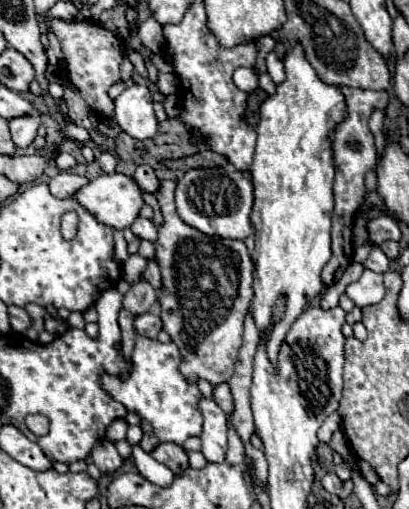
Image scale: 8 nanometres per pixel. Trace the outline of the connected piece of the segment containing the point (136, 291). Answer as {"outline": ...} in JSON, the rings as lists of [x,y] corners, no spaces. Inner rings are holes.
{"outline":[[[139,281],[135,285],[131,285],[131,289],[125,295],[125,309],[129,311],[137,311],[137,313],[147,313],[153,309],[153,305],[157,303],[155,297],[155,289],[147,283],[147,281]]]}

